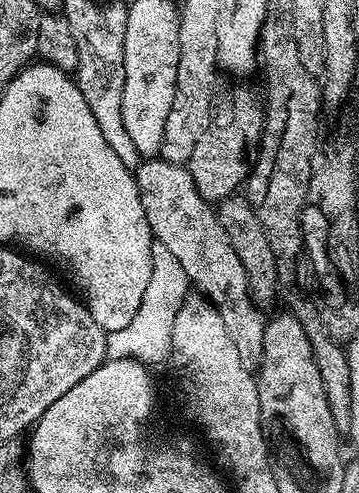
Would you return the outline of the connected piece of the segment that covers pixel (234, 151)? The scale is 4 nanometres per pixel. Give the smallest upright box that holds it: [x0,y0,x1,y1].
[188,87,264,205]

